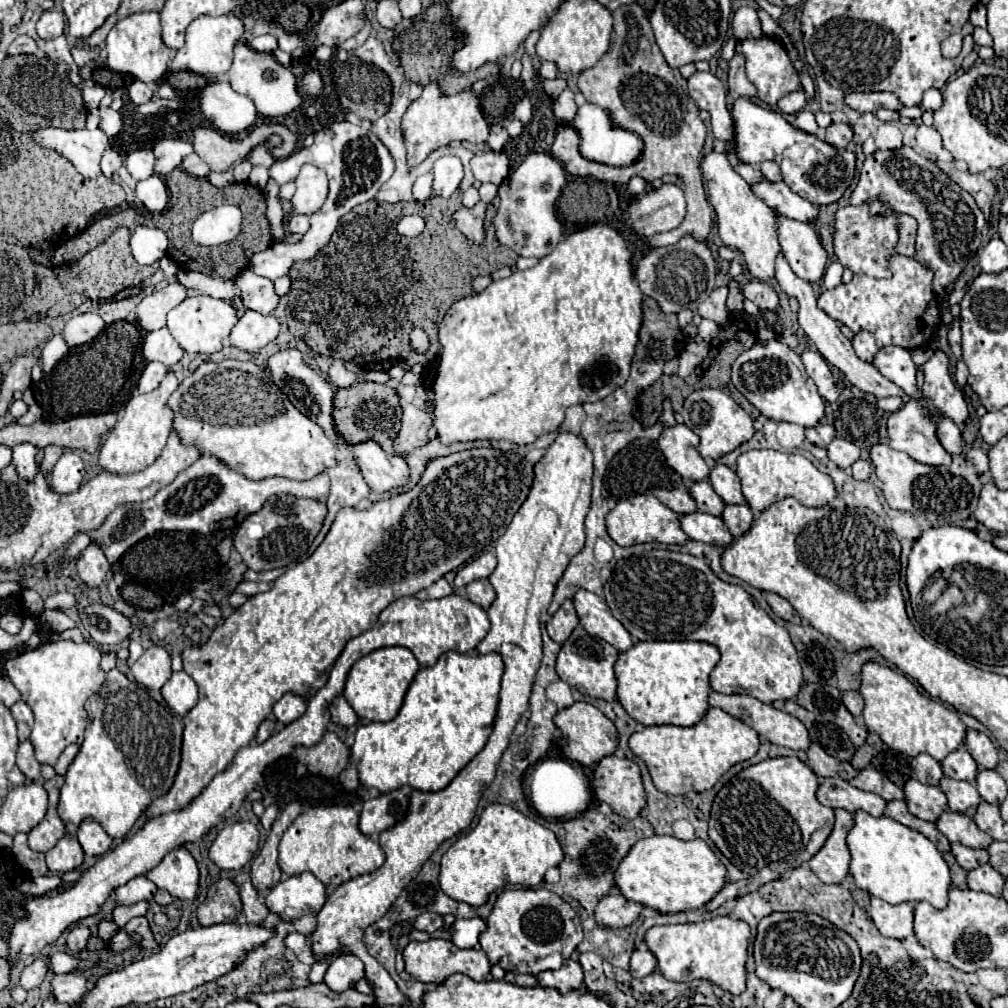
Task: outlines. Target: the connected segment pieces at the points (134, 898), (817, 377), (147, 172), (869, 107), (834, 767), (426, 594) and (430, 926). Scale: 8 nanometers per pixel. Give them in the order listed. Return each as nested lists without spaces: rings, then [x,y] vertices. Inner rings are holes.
[[[136,876],[128,884],[114,890],[116,904],[136,904],[140,900],[150,900],[156,894],[156,884],[146,876]]]
[[[802,352],[802,362],[806,368],[806,374],[816,382],[820,396],[828,402],[834,402],[838,398],[838,388],[834,384],[828,362],[820,354],[812,354],[812,352]]]
[[[136,150],[126,158],[126,168],[134,180],[144,180],[152,176],[154,154],[150,150]]]
[[[848,92],[844,96],[844,102],[858,110],[858,112],[876,112],[878,108],[890,108],[898,110],[902,104],[892,92],[870,92],[870,94],[860,94],[860,92]]]
[[[810,744],[808,748],[808,764],[812,768],[812,772],[818,778],[828,778],[828,776],[840,776],[844,780],[850,780],[856,776],[856,770],[848,764],[848,762],[840,762],[838,758],[828,756],[820,744]]]
[[[440,578],[440,580],[436,580],[432,586],[428,586],[428,588],[424,588],[424,590],[420,590],[418,594],[416,594],[416,598],[420,598],[420,600],[430,600],[430,598],[444,598],[444,596],[450,596],[454,590],[452,590],[452,586],[444,580],[444,578]]]
[[[426,912],[426,914],[420,914],[414,922],[414,928],[416,930],[424,930],[428,934],[436,932],[438,928],[442,926],[442,916],[440,914],[434,914],[434,912]]]

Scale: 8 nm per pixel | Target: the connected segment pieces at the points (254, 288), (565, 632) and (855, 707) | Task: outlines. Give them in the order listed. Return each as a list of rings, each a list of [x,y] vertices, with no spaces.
[[[244,270],[238,274],[236,278],[236,286],[242,292],[242,302],[248,310],[256,310],[260,314],[270,314],[280,298],[274,292],[274,284],[272,280],[254,274],[252,270]]]
[[[564,600],[564,604],[552,614],[552,622],[546,624],[550,638],[558,644],[562,644],[576,626],[578,626],[578,614],[572,606],[572,600]]]
[[[852,690],[844,692],[844,694],[842,694],[842,702],[844,702],[844,706],[848,708],[848,712],[850,712],[850,714],[854,714],[854,716],[862,714],[864,702],[862,702],[862,696],[860,696],[860,692],[852,692]]]

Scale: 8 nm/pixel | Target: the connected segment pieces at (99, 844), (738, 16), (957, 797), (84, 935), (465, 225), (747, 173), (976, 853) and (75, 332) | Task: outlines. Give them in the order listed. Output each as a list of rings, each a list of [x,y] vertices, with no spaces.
[[[84,820],[78,828],[78,842],[84,848],[86,856],[102,856],[110,850],[112,838],[104,832],[104,828],[94,820]]]
[[[742,6],[736,10],[736,14],[732,18],[732,30],[738,40],[750,40],[750,38],[758,40],[760,36],[764,36],[764,32],[760,28],[758,12],[752,6]]]
[[[944,776],[940,780],[940,790],[948,798],[948,808],[952,812],[962,812],[968,816],[974,816],[976,806],[980,804],[980,794],[976,792],[976,786],[962,780],[952,780]]]
[[[76,926],[76,928],[72,928],[70,934],[68,934],[68,940],[66,940],[70,952],[78,954],[80,950],[84,950],[88,938],[90,938],[90,930],[88,930],[86,926]]]
[[[478,202],[472,210],[462,208],[454,214],[456,226],[458,230],[472,242],[472,244],[482,244],[486,238],[486,230],[484,230],[484,216],[486,216],[486,202]]]
[[[736,164],[734,166],[734,170],[748,182],[748,184],[754,184],[754,182],[760,182],[760,180],[764,180],[764,176],[762,176],[762,172],[760,172],[760,168],[758,166],[754,166],[754,164]]]
[[[952,844],[952,856],[956,858],[956,862],[964,868],[964,870],[974,870],[980,864],[988,862],[988,852],[986,850],[976,850],[976,848],[968,848],[964,844]]]
[[[86,312],[86,314],[78,314],[74,318],[70,318],[64,326],[64,336],[68,346],[80,346],[90,342],[92,338],[98,336],[106,327],[106,323],[98,314]]]

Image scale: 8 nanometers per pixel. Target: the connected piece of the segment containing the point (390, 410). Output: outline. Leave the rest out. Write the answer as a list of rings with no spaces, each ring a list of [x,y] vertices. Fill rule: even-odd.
[[[360,382],[348,388],[340,388],[334,396],[334,408],[332,408],[332,420],[336,424],[336,432],[344,436],[350,444],[358,442],[358,428],[364,428],[366,440],[376,440],[382,444],[388,438],[394,438],[400,428],[400,404],[398,404],[398,394],[388,388],[386,384],[378,382]]]

